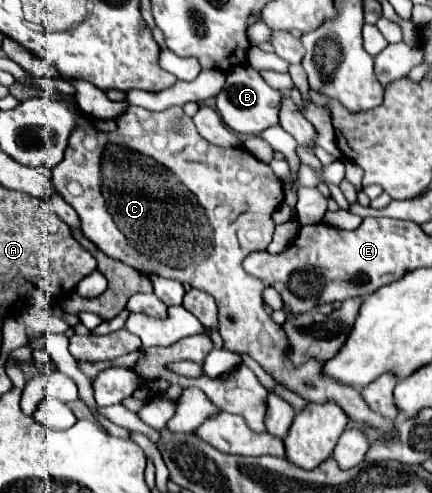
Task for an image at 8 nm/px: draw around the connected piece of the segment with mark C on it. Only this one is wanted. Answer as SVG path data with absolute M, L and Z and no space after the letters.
M130 106L114 120L82 116L78 128L70 136L64 160L52 170L52 174L52 184L76 210L80 230L106 256L144 274L158 274L162 278L188 282L190 286L214 296L218 304L218 332L226 350L250 356L277 383L310 402L332 400L342 406L352 420L378 428L382 436L392 432L392 422L380 414L374 414L370 406L366 406L360 390L354 390L354 386L342 386L342 382L330 382L330 378L322 378L322 362L310 360L302 366L294 366L290 358L286 358L286 334L282 334L282 326L274 324L264 310L264 284L256 276L246 274L242 268L242 260L250 252L266 250L270 244L276 228L272 212L284 200L282 182L268 164L256 160L248 150L220 148L210 144L198 134L192 118L186 116L180 106L172 106L162 112Z

